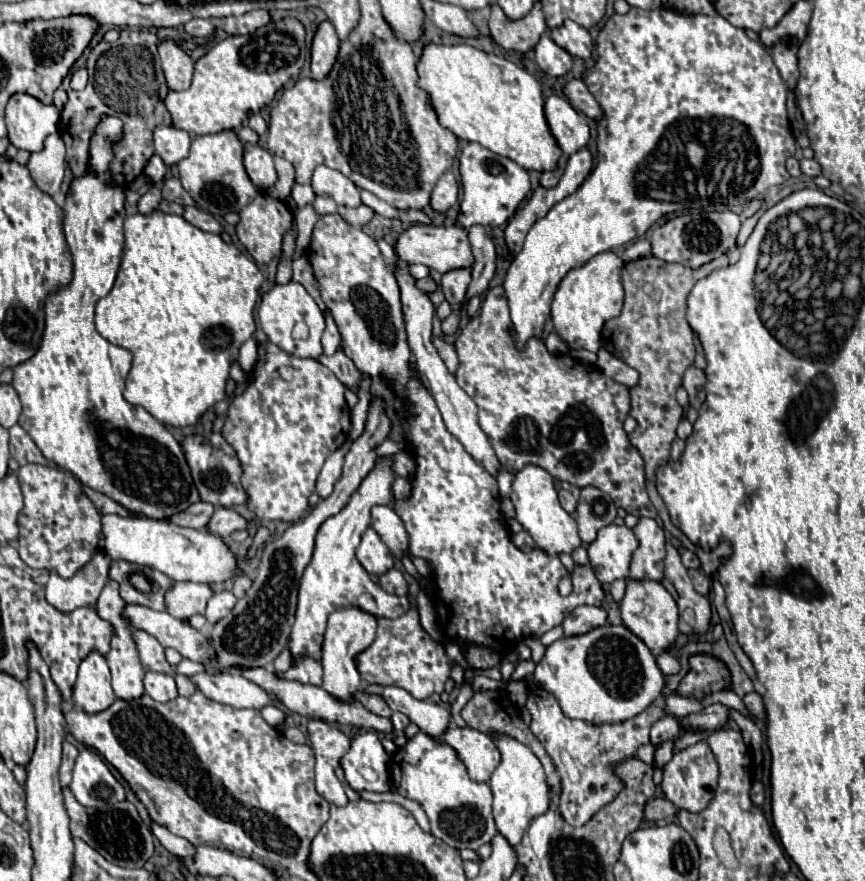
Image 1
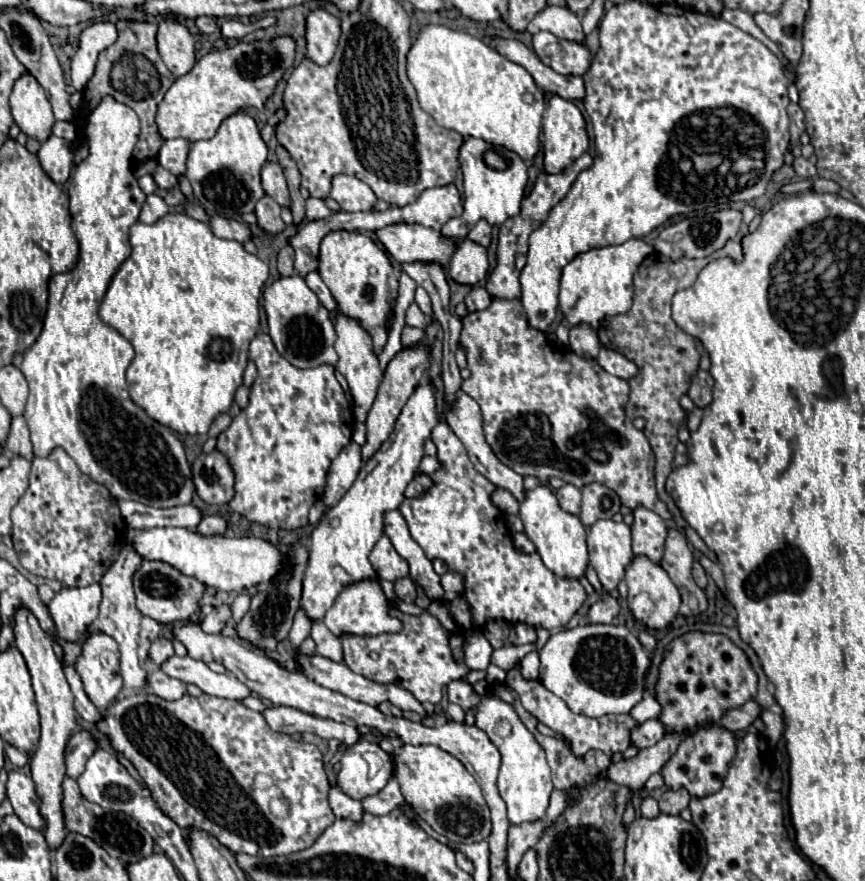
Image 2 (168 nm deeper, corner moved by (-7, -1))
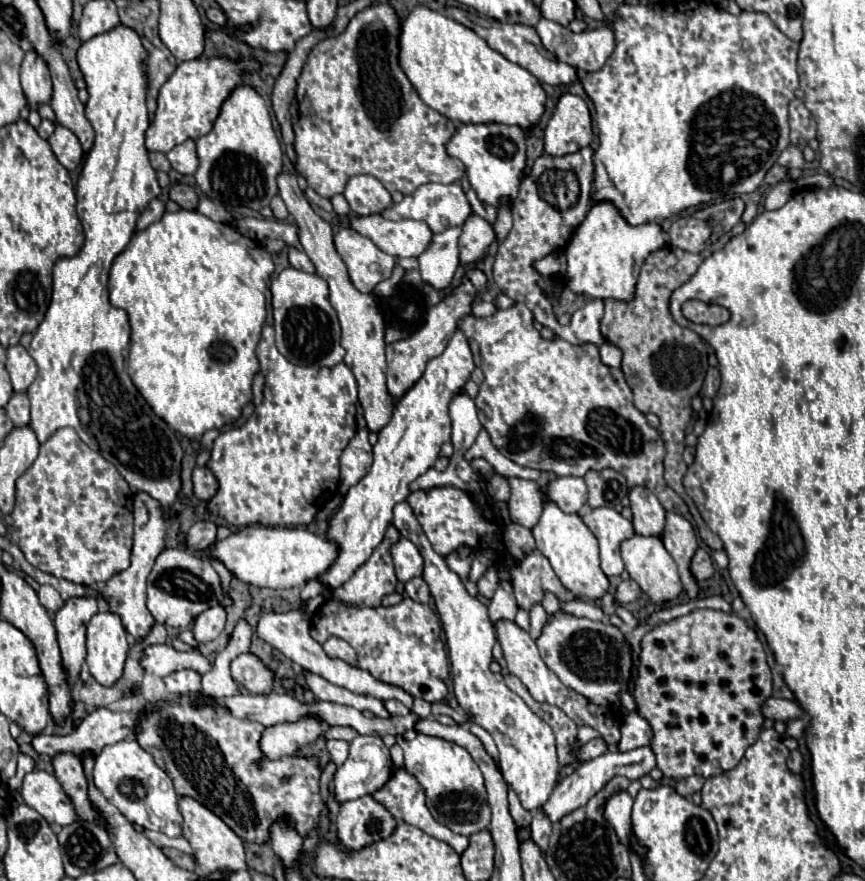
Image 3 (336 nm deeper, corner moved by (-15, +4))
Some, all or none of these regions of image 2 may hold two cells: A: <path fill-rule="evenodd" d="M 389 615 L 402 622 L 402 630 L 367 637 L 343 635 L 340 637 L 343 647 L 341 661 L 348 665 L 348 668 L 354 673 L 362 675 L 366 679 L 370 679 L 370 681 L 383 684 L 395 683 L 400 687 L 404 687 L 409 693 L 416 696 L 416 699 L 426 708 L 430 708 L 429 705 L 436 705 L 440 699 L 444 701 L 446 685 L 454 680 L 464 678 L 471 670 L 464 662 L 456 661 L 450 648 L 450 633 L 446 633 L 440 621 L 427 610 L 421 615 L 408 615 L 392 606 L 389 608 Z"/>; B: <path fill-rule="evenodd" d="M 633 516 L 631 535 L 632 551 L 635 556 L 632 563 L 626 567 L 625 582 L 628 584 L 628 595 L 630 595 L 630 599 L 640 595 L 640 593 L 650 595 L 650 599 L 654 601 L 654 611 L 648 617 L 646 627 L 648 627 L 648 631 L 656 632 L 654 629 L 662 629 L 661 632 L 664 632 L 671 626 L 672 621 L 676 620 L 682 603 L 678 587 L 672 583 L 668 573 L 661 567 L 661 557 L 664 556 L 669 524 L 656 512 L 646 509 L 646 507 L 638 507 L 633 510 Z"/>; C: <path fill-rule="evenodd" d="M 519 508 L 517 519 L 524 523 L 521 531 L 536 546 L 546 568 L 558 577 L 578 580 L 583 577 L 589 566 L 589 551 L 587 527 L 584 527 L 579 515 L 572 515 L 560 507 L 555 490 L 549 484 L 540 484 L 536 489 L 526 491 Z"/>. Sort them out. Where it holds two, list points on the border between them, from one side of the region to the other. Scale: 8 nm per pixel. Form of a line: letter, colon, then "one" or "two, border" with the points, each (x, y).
A: one
B: two, border (635, 556), (647, 556), (660, 564)
C: one

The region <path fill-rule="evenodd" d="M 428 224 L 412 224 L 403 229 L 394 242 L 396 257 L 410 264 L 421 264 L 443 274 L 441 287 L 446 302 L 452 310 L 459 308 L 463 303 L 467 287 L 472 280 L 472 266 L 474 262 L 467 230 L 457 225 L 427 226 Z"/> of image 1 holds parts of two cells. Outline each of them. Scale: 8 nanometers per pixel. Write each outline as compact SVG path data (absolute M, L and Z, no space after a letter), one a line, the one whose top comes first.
M412 224L403 229L394 242L396 257L410 264L421 264L436 270L441 274L455 270L455 268L472 267L474 258L471 245L467 236L467 230L457 225L427 226L428 224Z
M472 267L455 268L455 270L449 270L443 274L440 285L446 302L450 304L452 310L459 308L459 305L463 303L471 280Z

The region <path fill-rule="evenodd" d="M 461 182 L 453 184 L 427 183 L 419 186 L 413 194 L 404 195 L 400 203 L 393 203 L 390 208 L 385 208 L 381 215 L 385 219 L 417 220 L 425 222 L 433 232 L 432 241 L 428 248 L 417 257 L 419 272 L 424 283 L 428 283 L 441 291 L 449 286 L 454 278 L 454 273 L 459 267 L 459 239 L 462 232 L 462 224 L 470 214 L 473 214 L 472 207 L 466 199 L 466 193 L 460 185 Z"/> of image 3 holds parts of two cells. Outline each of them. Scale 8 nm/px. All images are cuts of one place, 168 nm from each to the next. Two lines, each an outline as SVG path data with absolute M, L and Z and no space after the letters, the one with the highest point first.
M461 182L453 184L427 183L419 186L413 194L404 195L400 203L393 203L390 208L385 208L381 215L385 219L400 220L417 220L425 222L432 230L433 234L440 234L451 227L462 227L464 221L470 214L473 214L472 207L466 199L466 193L460 185Z
M451 227L440 234L433 234L428 248L417 257L419 272L424 283L432 285L436 291L441 291L451 284L454 273L459 267L459 239L461 232L461 227Z

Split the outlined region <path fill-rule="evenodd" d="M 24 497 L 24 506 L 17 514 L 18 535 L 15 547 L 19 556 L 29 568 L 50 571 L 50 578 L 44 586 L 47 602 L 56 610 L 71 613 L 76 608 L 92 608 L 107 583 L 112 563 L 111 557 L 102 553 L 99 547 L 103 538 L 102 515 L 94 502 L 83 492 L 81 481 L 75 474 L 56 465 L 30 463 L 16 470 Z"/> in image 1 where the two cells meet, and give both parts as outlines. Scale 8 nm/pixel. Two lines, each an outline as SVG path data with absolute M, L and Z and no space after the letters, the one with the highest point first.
M30 463L20 466L16 473L24 497L24 506L17 514L18 535L15 541L21 560L29 568L57 572L58 576L65 579L72 578L92 560L93 555L102 553L99 547L103 538L101 512L84 494L77 476L64 468L52 464Z
M105 553L93 555L92 560L72 578L61 578L57 572L50 573L44 586L47 602L56 610L71 613L76 608L92 608L107 583L112 563Z

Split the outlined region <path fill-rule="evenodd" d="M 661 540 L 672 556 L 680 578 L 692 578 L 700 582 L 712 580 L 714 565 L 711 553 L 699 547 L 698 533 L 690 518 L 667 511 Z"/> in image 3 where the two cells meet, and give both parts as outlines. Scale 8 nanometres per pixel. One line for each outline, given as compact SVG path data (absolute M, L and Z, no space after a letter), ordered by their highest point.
M667 511L661 540L672 556L680 578L692 578L690 562L699 548L698 533L690 518Z
M702 547L697 548L690 562L690 573L692 576L697 581L707 582L714 578L712 577L714 570L717 572L717 568L712 561L711 553Z

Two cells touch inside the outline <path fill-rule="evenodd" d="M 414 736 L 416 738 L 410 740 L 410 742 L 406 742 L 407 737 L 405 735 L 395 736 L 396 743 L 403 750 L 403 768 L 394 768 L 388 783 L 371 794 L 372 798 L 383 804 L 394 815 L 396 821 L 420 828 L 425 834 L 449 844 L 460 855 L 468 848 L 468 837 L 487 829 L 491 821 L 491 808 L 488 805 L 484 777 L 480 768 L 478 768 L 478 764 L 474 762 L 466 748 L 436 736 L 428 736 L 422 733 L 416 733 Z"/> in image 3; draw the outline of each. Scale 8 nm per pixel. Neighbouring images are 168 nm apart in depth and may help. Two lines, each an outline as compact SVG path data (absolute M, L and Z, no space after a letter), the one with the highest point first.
M416 733L414 736L414 740L406 742L405 735L397 735L396 743L403 750L403 768L415 776L425 790L426 802L434 820L461 836L469 837L487 829L491 821L487 788L482 772L468 750L444 738L422 733Z
M394 768L392 776L388 779L388 783L384 784L382 788L376 790L371 795L374 800L383 804L383 806L394 815L396 821L416 826L416 828L420 828L425 834L442 840L445 844L449 844L458 855L468 848L469 841L467 836L456 834L456 832L452 832L450 828L444 827L444 824L439 824L439 822L434 820L426 802L424 788L418 783L415 776L412 776L406 769Z

